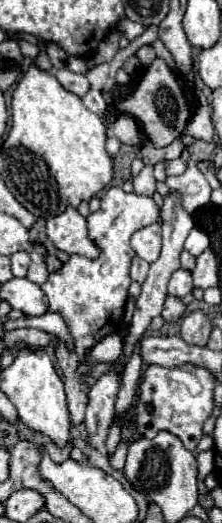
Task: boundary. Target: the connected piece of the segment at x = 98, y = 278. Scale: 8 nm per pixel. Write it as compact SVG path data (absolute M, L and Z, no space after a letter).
M117 186L107 188L105 196L101 198L101 208L95 214L89 214L87 218L89 238L101 248L101 256L97 260L81 260L81 256L71 256L63 264L63 268L59 272L53 272L49 280L41 286L49 298L49 312L59 312L75 338L75 350L71 354L63 342L57 344L57 362L65 374L65 392L67 392L69 414L73 424L83 422L87 392L97 382L97 376L109 370L109 364L99 364L91 370L89 376L77 378L75 376L77 364L85 360L87 352L97 342L101 342L101 338L119 330L123 306L127 302L127 288L131 284L129 266L131 266L131 260L135 258L135 252L129 240L133 232L157 222L157 218L159 218L159 206L155 204L151 196L143 196L135 192L127 194L123 192L123 188L117 188Z

